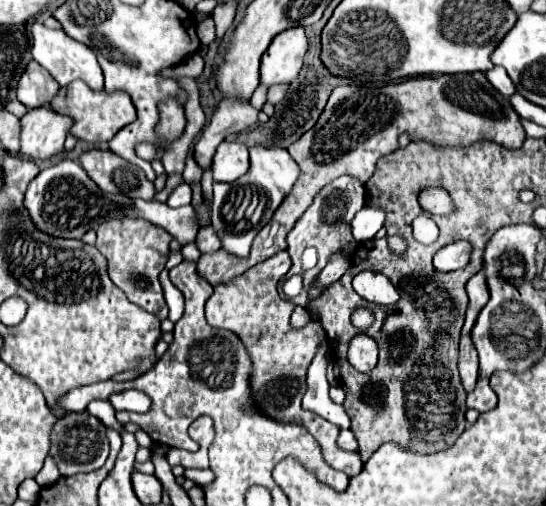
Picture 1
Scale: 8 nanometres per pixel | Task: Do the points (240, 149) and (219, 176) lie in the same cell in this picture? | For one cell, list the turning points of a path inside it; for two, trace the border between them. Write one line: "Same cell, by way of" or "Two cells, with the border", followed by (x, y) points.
Same cell, by way of (228, 163)

